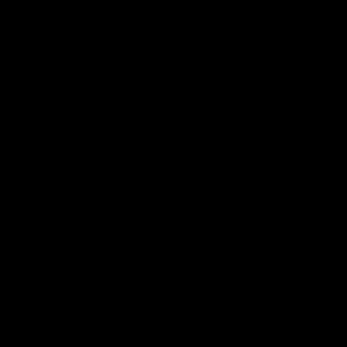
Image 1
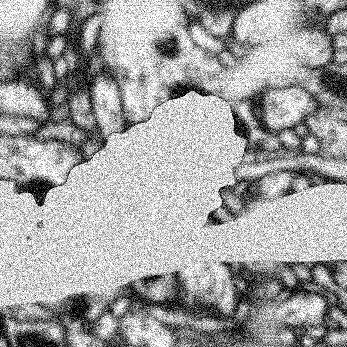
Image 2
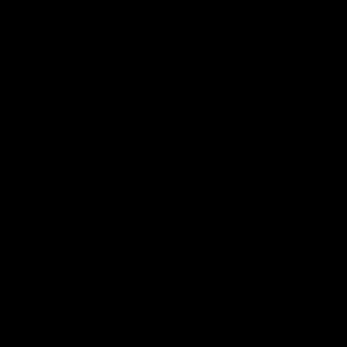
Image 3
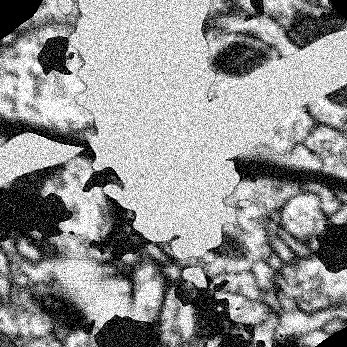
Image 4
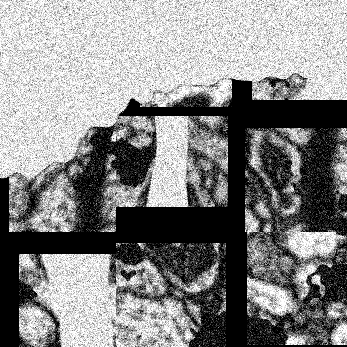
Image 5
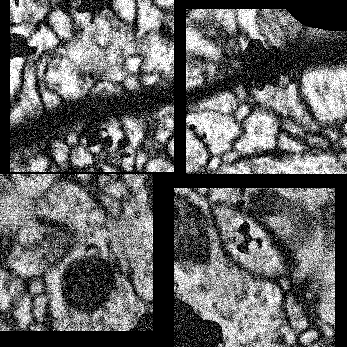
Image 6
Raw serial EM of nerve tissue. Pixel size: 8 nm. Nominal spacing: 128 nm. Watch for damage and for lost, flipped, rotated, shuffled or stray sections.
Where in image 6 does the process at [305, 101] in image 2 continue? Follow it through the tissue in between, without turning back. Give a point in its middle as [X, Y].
[330, 90]

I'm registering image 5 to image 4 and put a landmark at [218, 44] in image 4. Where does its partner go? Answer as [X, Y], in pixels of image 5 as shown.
[298, 139]

